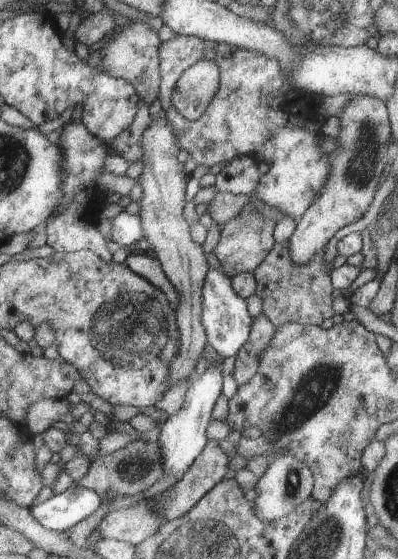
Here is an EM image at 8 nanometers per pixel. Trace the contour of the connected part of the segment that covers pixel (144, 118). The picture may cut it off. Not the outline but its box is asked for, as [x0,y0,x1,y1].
[109,100,152,162]

